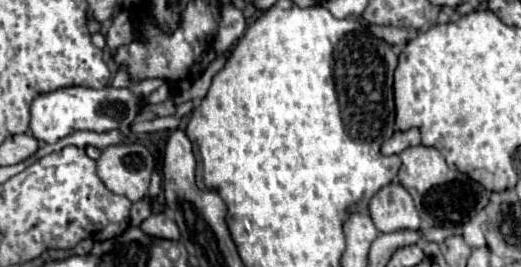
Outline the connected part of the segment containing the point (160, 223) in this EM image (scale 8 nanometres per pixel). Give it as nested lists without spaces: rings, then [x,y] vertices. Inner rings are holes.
[[[155,213],[149,219],[141,223],[141,229],[147,235],[161,237],[161,239],[179,239],[179,229],[177,223],[167,215],[167,213]]]

